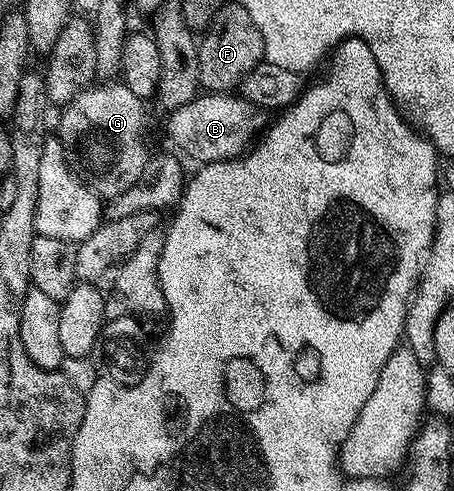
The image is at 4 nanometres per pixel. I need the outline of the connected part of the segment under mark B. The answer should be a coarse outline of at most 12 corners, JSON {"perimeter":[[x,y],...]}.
{"perimeter":[[208,92],[170,110],[171,137],[196,162],[242,157],[268,114]]}

